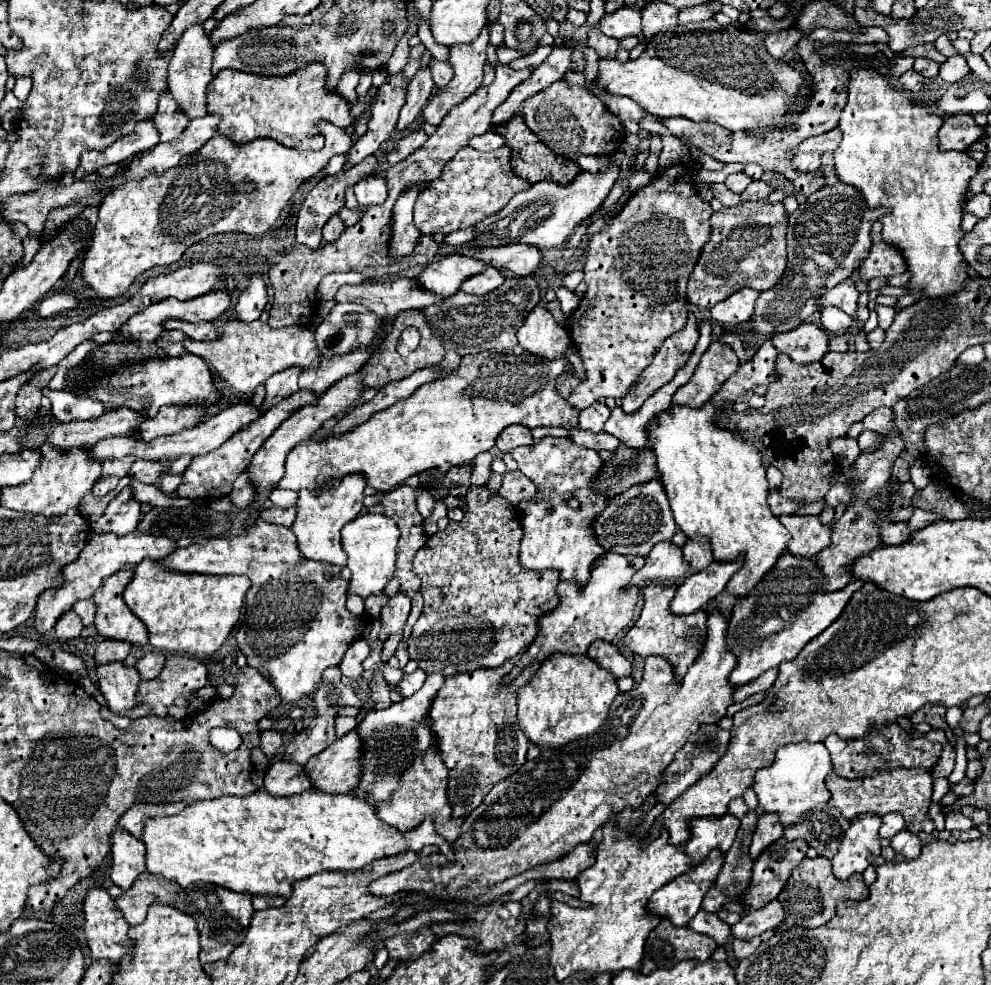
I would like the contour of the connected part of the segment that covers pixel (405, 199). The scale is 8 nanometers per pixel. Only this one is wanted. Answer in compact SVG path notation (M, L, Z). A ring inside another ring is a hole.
M427 183L411 185L395 201L393 217L391 217L391 241L389 241L389 257L393 261L399 261L407 255L413 255L413 251L419 243L421 231L417 231L415 223L413 223L413 205L425 185Z

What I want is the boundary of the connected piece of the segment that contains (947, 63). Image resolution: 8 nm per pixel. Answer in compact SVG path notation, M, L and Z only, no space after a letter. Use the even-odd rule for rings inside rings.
M953 55L953 57L947 57L943 63L941 63L941 69L939 69L939 77L947 83L957 83L961 81L965 75L969 73L969 65L967 65L967 59L963 55Z

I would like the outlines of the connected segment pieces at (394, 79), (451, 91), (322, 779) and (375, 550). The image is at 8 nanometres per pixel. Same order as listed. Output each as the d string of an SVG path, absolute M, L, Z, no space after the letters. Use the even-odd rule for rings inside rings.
M395 73L395 75L389 75L387 83L383 83L379 87L379 99L373 105L371 119L367 123L367 133L363 137L359 137L355 141L355 145L347 151L347 155L345 155L347 163L357 165L361 159L377 153L381 143L387 141L391 131L395 129L399 109L405 103L407 83L409 81L403 79L401 73Z
M485 27L477 41L469 45L455 45L451 47L449 63L455 69L451 83L439 91L439 95L431 97L433 101L427 103L423 109L423 119L431 125L439 125L441 119L449 113L451 107L459 105L467 99L483 81L483 65L487 61L485 49L489 43L489 27Z
M355 731L339 737L323 749L321 753L313 755L303 771L311 781L311 789L339 795L351 793L359 783L359 757L361 757L361 739Z
M361 513L349 525L345 525L345 529L341 531L341 545L343 551L349 555L347 567L351 569L351 579L349 579L351 595L359 595L361 599L367 599L371 595L383 593L395 571L397 539L399 539L399 529L395 521L385 515Z

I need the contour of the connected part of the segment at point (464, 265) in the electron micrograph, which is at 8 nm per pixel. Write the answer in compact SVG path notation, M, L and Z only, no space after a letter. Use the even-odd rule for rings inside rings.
M447 255L429 263L423 273L417 277L417 283L441 297L449 297L459 291L461 281L473 273L481 273L485 267L493 267L485 261L475 261L465 255Z

